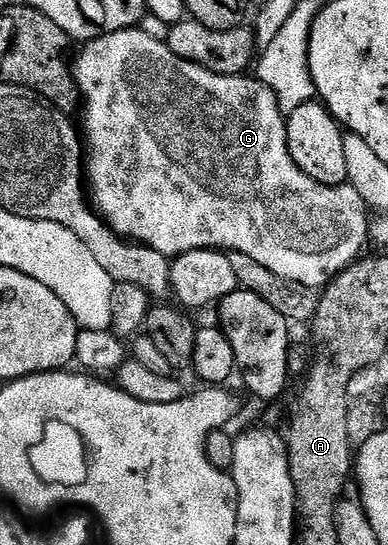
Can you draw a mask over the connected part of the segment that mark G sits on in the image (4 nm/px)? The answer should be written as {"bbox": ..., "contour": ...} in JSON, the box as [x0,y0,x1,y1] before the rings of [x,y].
{"bbox":[72,28,368,288],"contour":[[[131,28],[121,30],[120,32],[112,32],[100,36],[96,40],[85,43],[81,47],[82,50],[72,62],[74,71],[74,79],[78,85],[78,92],[81,101],[86,106],[86,134],[84,130],[84,174],[88,179],[88,194],[92,199],[92,205],[97,213],[102,215],[103,220],[114,229],[120,237],[131,242],[137,242],[140,246],[147,246],[156,252],[160,252],[168,259],[176,259],[184,252],[192,252],[193,250],[223,250],[233,252],[235,254],[243,254],[244,256],[252,256],[252,260],[256,260],[256,264],[264,264],[264,268],[268,268],[268,272],[276,272],[276,276],[284,276],[284,280],[292,280],[299,282],[305,286],[313,286],[322,288],[327,285],[342,270],[345,270],[351,262],[355,261],[363,253],[362,245],[368,242],[368,207],[364,204],[364,200],[360,200],[360,192],[356,192],[356,188],[352,188],[348,184],[341,186],[325,186],[316,180],[312,180],[304,171],[299,168],[292,160],[290,149],[288,148],[288,136],[286,135],[287,115],[282,113],[282,109],[278,107],[278,97],[272,92],[272,88],[268,88],[263,82],[259,82],[257,77],[243,76],[241,74],[217,74],[208,68],[204,68],[200,64],[192,64],[188,60],[184,60],[180,56],[176,56],[176,52],[172,52],[172,48],[161,38],[153,38],[145,28]]]}

